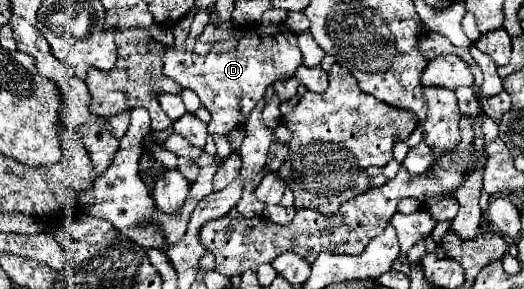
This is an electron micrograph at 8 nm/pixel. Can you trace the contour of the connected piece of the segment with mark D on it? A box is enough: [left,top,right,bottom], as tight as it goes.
[164,24,302,134]

